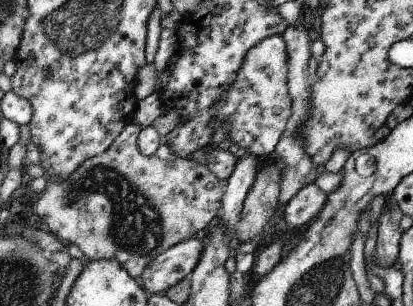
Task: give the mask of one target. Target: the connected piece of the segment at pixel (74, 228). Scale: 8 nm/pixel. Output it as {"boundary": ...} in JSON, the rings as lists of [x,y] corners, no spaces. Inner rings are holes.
{"boundary":[[[130,121],[126,125],[126,128],[120,132],[118,138],[110,145],[108,150],[105,150],[102,154],[93,156],[91,159],[84,162],[70,179],[47,180],[44,192],[39,194],[38,200],[31,204],[33,212],[36,213],[36,216],[40,216],[40,218],[45,221],[47,230],[50,233],[56,235],[66,244],[76,244],[89,260],[104,260],[104,258],[106,258],[106,260],[118,260],[120,266],[122,266],[130,276],[133,276],[137,280],[139,279],[140,274],[144,272],[144,268],[146,268],[156,256],[162,254],[165,250],[172,248],[175,244],[178,244],[183,240],[203,235],[206,232],[208,224],[210,224],[210,222],[214,220],[214,217],[220,213],[224,191],[224,188],[220,187],[219,178],[215,174],[212,174],[212,172],[207,169],[206,165],[183,158],[176,158],[175,161],[168,162],[168,160],[163,160],[156,155],[143,155],[140,150],[138,150],[138,144],[136,144],[136,140],[138,140],[138,135],[142,129],[142,126],[138,126],[138,122]]]}

